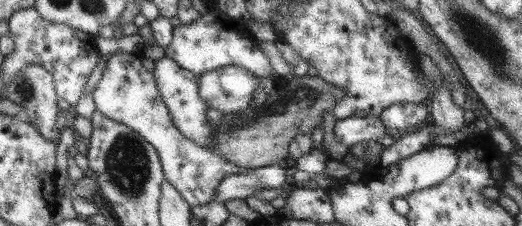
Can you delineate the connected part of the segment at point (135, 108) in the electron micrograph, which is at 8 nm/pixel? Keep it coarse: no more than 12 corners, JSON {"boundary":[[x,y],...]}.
{"boundary":[[142,48],[106,61],[95,110],[137,132],[190,207],[245,168],[184,138]]}

